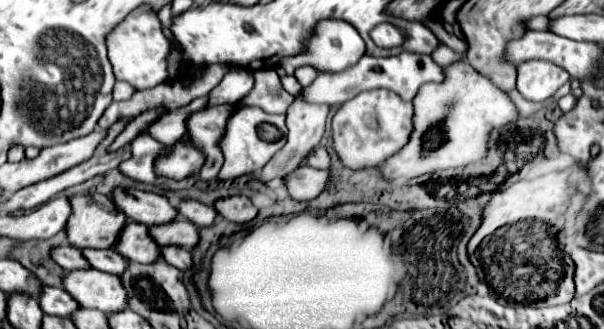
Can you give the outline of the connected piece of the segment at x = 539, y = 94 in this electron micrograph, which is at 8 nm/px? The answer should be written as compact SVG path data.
M530 59L520 63L516 73L516 89L530 101L546 101L568 81L566 69L554 65L552 61Z

